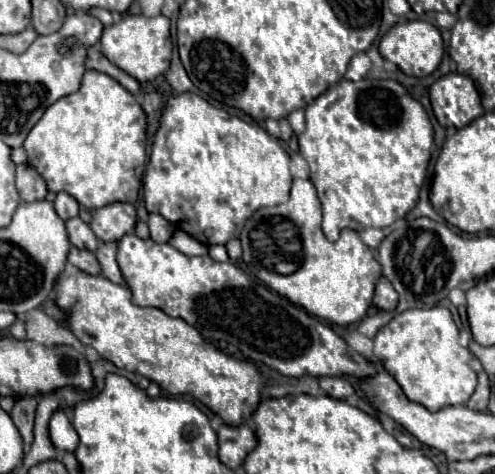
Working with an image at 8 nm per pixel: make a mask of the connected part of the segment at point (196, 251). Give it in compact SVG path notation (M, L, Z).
M169 239L169 243L185 255L207 255L207 247L195 239Z

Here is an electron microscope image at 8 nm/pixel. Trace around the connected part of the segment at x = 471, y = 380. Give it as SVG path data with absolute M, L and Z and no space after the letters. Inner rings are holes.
M407 309L395 315L373 339L373 355L385 371L389 371L401 385L405 395L437 411L445 405L465 405L477 387L477 371L469 367L473 353L459 345L459 329L449 309Z

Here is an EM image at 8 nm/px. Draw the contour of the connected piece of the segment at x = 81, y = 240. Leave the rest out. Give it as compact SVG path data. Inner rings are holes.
M73 217L71 221L65 221L65 229L67 229L69 243L73 247L77 247L77 249L89 249L89 251L97 249L97 237L89 229L89 225L83 223L79 217Z

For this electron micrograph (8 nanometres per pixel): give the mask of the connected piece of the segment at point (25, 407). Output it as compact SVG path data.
M21 397L15 401L15 407L11 411L11 419L21 433L25 447L33 443L33 419L35 419L37 405L38 400L35 397Z

